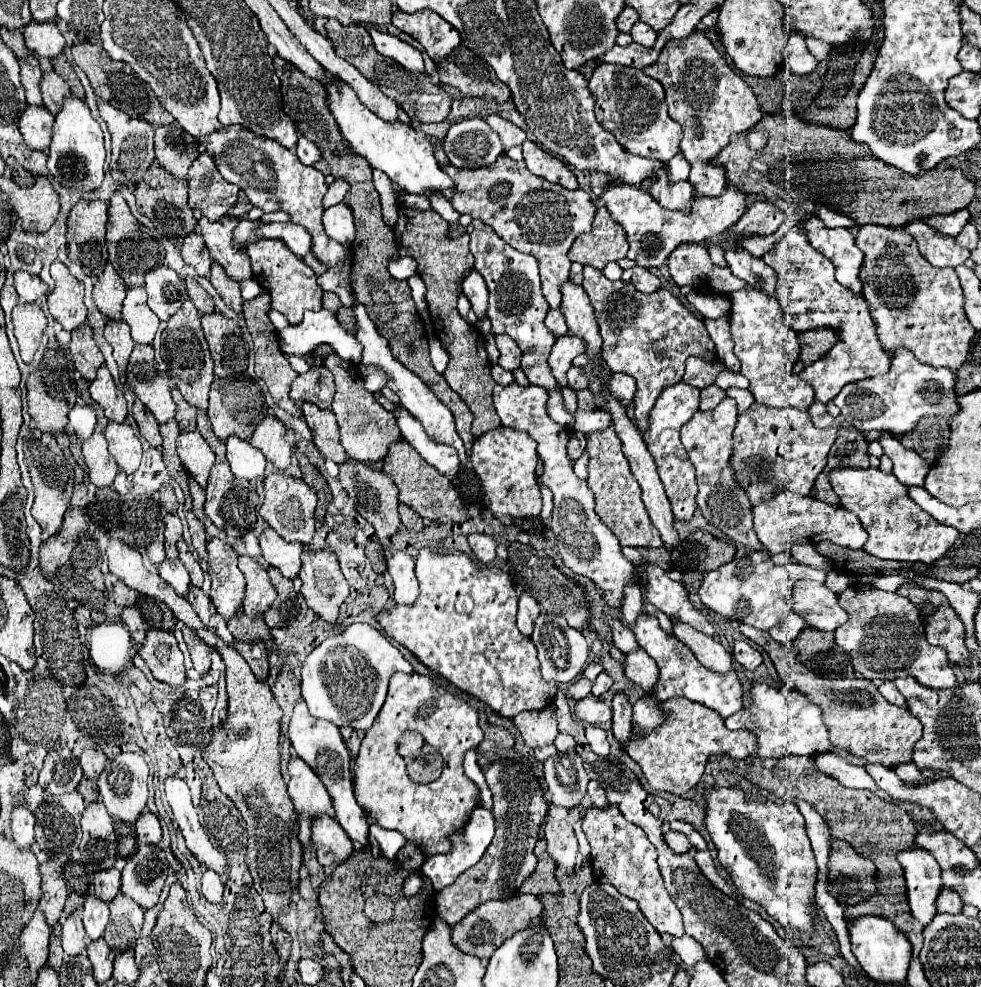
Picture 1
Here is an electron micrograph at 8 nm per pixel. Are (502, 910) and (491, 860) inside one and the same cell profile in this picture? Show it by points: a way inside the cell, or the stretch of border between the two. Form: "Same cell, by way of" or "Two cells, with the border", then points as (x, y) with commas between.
Two cells, with the border (464, 920), (464, 917), (474, 911), (476, 907), (491, 900), (510, 899), (510, 897), (519, 894), (519, 892)

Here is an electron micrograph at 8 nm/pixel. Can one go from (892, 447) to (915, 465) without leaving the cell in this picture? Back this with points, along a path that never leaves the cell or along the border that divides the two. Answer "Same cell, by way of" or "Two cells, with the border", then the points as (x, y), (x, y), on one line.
Same cell, by way of (903, 460)

